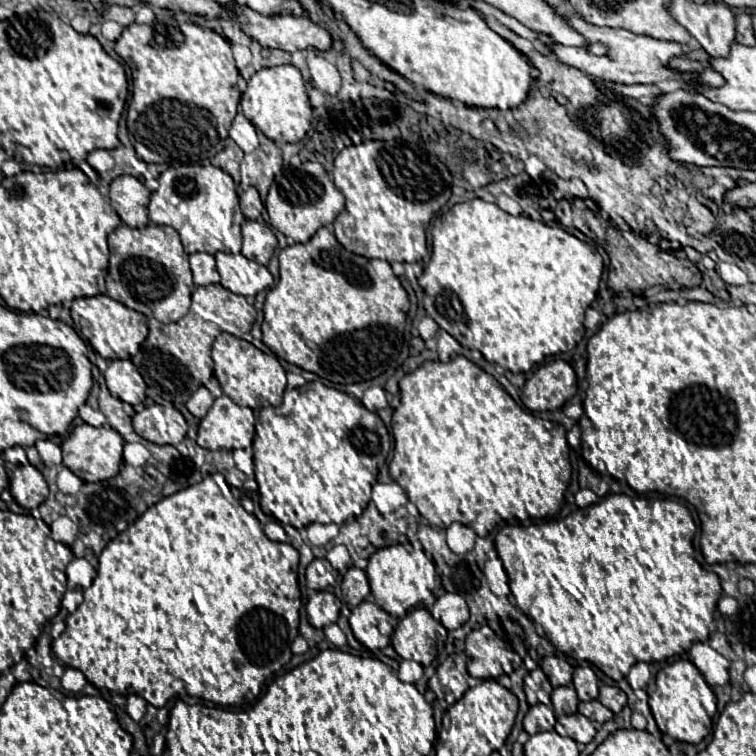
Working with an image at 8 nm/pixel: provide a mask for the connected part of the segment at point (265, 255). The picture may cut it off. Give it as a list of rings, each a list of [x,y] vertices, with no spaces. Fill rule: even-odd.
[[[245,220],[241,230],[243,230],[241,254],[245,258],[251,258],[251,260],[267,266],[275,252],[275,246],[277,246],[277,238],[275,238],[273,230],[267,224],[251,222],[251,220]]]

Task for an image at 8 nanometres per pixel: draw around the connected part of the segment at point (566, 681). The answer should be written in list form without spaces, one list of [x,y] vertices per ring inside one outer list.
[[[547,656],[547,658],[543,658],[541,668],[547,674],[547,678],[549,678],[553,688],[571,686],[573,684],[573,678],[571,678],[573,676],[573,668],[569,666],[569,662],[565,662],[565,660],[557,658],[557,656]]]

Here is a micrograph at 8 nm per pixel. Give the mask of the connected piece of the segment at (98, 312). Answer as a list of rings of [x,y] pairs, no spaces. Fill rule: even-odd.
[[[99,294],[99,296],[91,296],[91,298],[77,298],[73,300],[71,306],[71,318],[73,318],[73,328],[77,330],[77,334],[85,340],[89,340],[89,344],[105,358],[105,360],[117,360],[117,358],[133,358],[143,340],[147,338],[149,330],[147,330],[147,318],[135,310],[129,310],[127,306],[123,306],[121,302]]]

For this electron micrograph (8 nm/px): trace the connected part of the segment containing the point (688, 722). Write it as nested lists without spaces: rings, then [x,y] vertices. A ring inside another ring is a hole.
[[[687,658],[675,660],[659,670],[655,680],[655,692],[649,696],[649,706],[655,716],[655,722],[663,734],[687,744],[699,744],[705,736],[709,736],[713,728],[715,714],[715,694],[707,686],[705,678],[699,674],[695,664]],[[703,700],[713,700],[713,710],[709,710]]]

